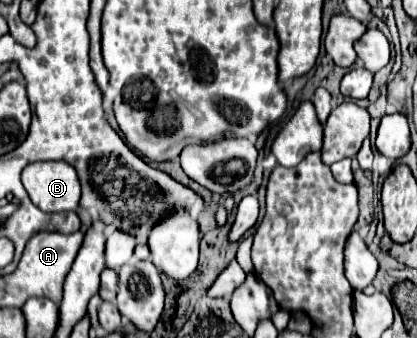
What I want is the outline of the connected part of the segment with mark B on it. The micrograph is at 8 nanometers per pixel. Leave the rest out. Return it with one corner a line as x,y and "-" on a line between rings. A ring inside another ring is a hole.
34,162
28,164
22,172
22,184
32,204
36,204
42,212
76,212
82,214
80,208
80,180
76,174
76,168
68,162

